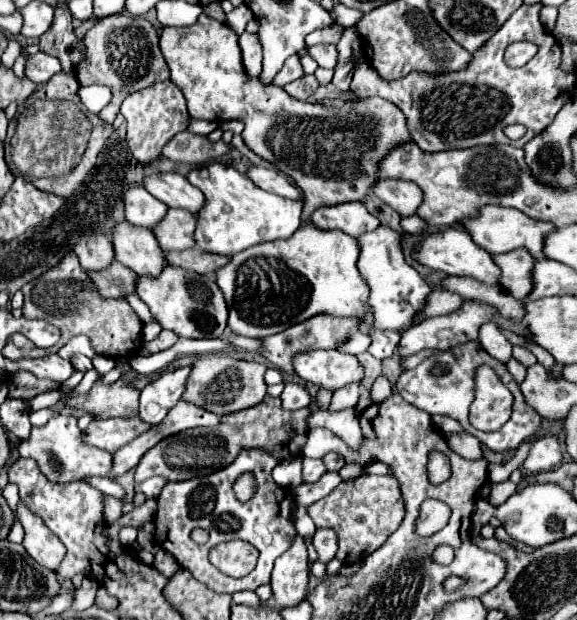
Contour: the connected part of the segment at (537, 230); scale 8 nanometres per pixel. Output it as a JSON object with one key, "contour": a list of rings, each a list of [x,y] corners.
{"contour":[[[485,205],[473,219],[465,219],[463,227],[473,237],[473,241],[489,253],[507,253],[517,247],[525,247],[535,259],[543,259],[543,237],[555,227],[545,221],[535,221],[517,209],[505,209],[497,205]]]}

